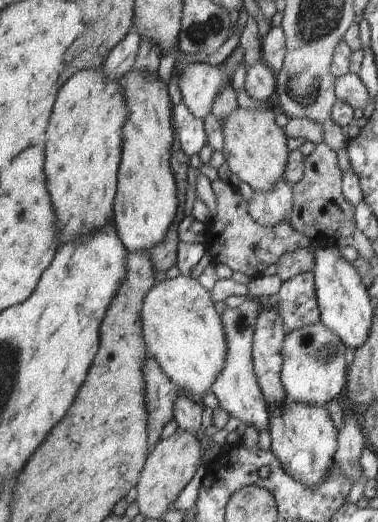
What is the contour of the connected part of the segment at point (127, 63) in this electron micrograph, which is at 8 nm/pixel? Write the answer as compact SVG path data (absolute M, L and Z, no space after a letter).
M135 29L124 37L121 43L118 43L103 62L103 74L111 81L120 79L130 69L133 68L135 58L139 49L140 35Z

